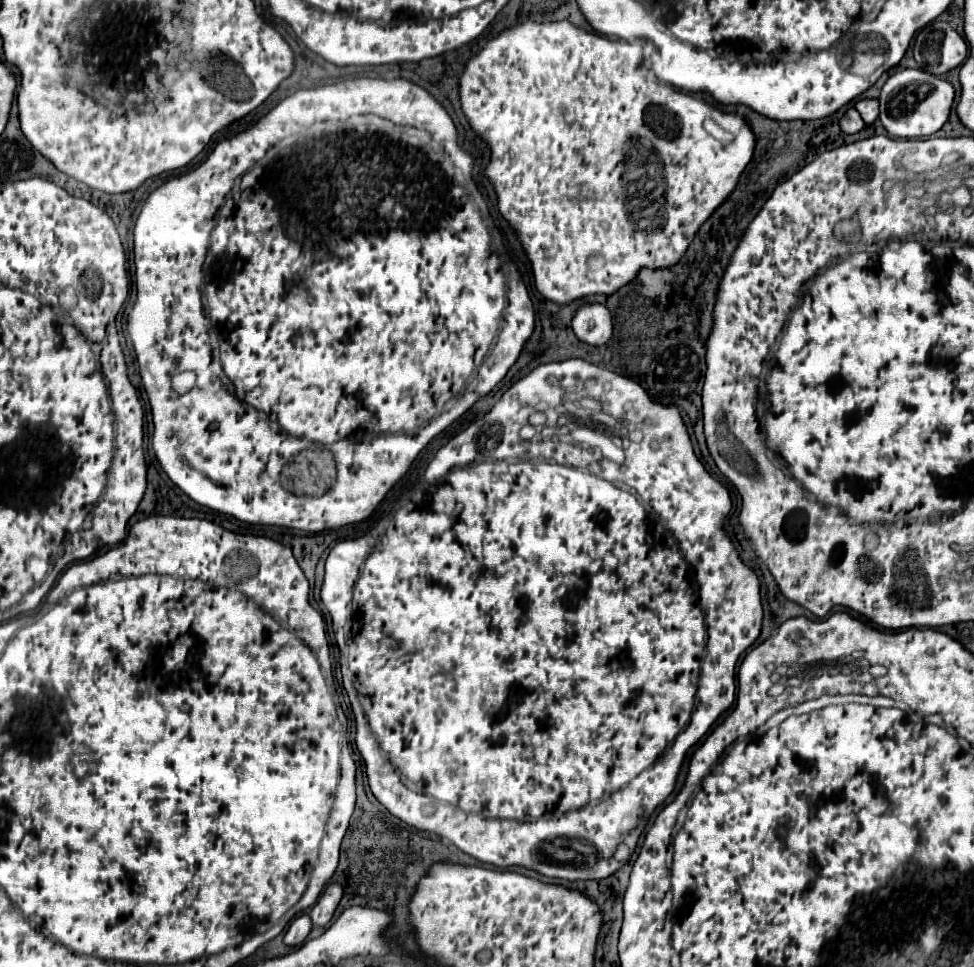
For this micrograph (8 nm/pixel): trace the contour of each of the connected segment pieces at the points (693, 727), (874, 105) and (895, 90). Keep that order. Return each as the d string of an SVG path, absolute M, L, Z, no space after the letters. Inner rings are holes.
M572 358L572 360L564 360L564 362L548 362L548 363L546 363L546 364L540 364L540 366L538 366L538 368L534 368L534 370L532 370L532 372L528 372L528 374L526 374L526 376L524 376L524 378L520 378L520 380L518 380L518 382L516 382L516 384L512 384L512 386L510 386L510 388L508 388L508 390L506 390L506 392L504 392L504 394L502 394L502 398L500 398L500 400L498 400L498 404L496 404L496 406L494 406L494 408L492 408L492 410L490 410L490 412L488 412L488 414L484 414L484 416L482 416L482 418L478 418L478 420L476 420L476 422L472 422L472 424L470 424L470 426L468 426L468 428L466 428L466 430L464 430L464 432L460 432L460 434L456 434L456 436L454 436L454 438L452 438L452 440L450 440L450 442L448 442L448 444L446 444L446 446L442 446L442 448L440 448L440 450L438 450L438 452L436 452L436 456L434 456L434 460L432 460L432 462L430 462L430 466L428 466L428 470L426 470L426 478L422 478L422 480L420 480L420 484L418 484L418 486L416 486L416 488L414 488L414 490L412 490L412 494L410 494L410 500L408 500L408 504L406 504L406 506L402 506L402 508L400 508L400 510L398 510L398 512L396 512L396 514L394 514L394 518L392 518L392 520L390 520L390 524L388 524L388 526L386 526L386 530L384 530L384 534L382 534L382 536L380 536L380 538L378 538L378 536L376 536L376 534L372 534L372 532L368 532L368 534L364 534L364 536L360 536L360 538L354 538L354 540L344 540L344 542L338 542L338 544L336 544L336 546L334 546L334 548L332 548L332 550L330 550L330 554L328 554L328 558L326 558L326 574L324 574L324 582L322 582L322 590L320 590L320 600L322 600L322 604L324 604L324 606L326 606L326 610L328 610L328 612L330 612L330 616L331 616L331 617L332 617L332 628L334 628L334 632L335 632L335 641L336 641L336 645L337 645L337 647L338 647L338 649L339 649L339 651L340 651L340 657L341 657L341 658L340 658L340 664L341 664L341 671L342 671L342 680L343 680L343 687L344 687L344 688L346 688L346 692L348 692L348 696L350 696L350 703L351 703L351 708L352 708L352 711L353 711L353 714L354 714L354 718L356 718L356 748L358 748L358 752L360 752L360 756L362 756L362 760L364 760L364 764L366 764L366 776L368 776L368 786L370 786L370 790L372 790L372 794L374 794L374 796L376 796L376 800L378 800L378 802L380 802L380 804L382 804L382 806L384 806L384 808L386 808L386 810L388 810L388 812L390 812L390 814L392 814L392 816L396 816L396 818L400 818L400 820L402 820L402 822L406 822L406 824L408 824L408 826L414 826L414 828L418 828L418 830L424 830L424 832L432 832L432 834L438 834L438 836L440 836L440 838L448 838L448 840L450 840L450 842L452 842L452 844L454 844L454 846L456 846L456 848L458 848L458 850L462 850L462 852L464 852L464 854L468 854L468 856L472 856L472 858L476 858L476 860L478 860L478 862L484 862L484 864L492 864L492 866L498 866L498 868L510 868L510 866L520 866L520 868L528 868L528 870L534 870L534 872L538 872L538 874L542 874L542 876L548 876L548 878L560 878L560 880L568 880L568 882L578 882L578 880L602 880L602 878L608 878L608 876L612 876L612 874L614 874L614 872L616 872L616 870L620 870L620 866L622 866L622 864L620 864L620 862L618 862L618 860L616 860L616 858L614 858L614 852L616 852L616 848L618 848L618 844L622 844L622 842L624 842L624 840L626 840L626 838L628 838L628 836L630 836L630 834L632 834L632 832L634 832L634 830L636 830L636 832L638 832L638 836L640 836L640 834L642 834L642 830L644 830L644 826L646 826L646 822L648 822L648 818L650 818L650 814L652 814L652 812L654 812L654 810L656 810L656 808L658 808L658 806L660 806L660 804L662 804L662 802L664 802L664 800L666 800L666 798L668 798L668 796L670 796L670 794L672 794L672 792L674 792L674 786L676 786L676 780L678 780L678 774L680 774L680 768L682 768L682 762L684 762L684 758L686 758L686 754L688 754L688 750L690 750L690 748L692 748L692 746L694 746L694 744L698 744L698 742L700 742L700 738L702 738L702 736L704 736L704 734L706 734L706 732L708 732L708 730L710 730L710 728L712 728L712 726L714 726L714 722L716 722L716 720L718 720L718 718L720 718L720 716L722 716L722 714L724 714L724 712L726 712L726 710L728 710L728 708L730 708L730 706L732 706L732 702L734 702L734 698L736 698L736 680L734 680L734 678L736 678L736 662L738 662L738 658L740 658L740 654L742 654L742 652L746 652L746 650L748 650L748 648L750 648L750 646L752 646L752 644L754 644L754 642L756 642L756 638L758 638L758 636L760 636L760 628L762 628L762 616L764 616L764 614L762 614L762 602L760 602L760 582L758 582L758 578L756 578L756 574L754 574L754 572L752 572L752 570L750 570L750 568L748 568L748 566L744 566L744 562L742 562L742 560L740 560L740 558L738 558L738 552L736 552L736 550L734 550L734 545L733 545L733 543L732 543L732 540L731 540L731 539L730 539L730 537L729 537L729 536L728 536L728 535L727 535L727 533L726 533L726 532L725 532L725 530L724 530L724 528L723 528L723 524L724 524L724 521L725 521L725 519L726 519L726 518L727 518L727 516L728 516L728 515L727 515L727 514L729 514L729 513L730 513L730 511L731 511L731 509L732 509L732 500L731 500L731 497L730 497L730 493L729 493L729 491L728 491L728 490L727 490L727 489L726 489L726 488L725 488L725 487L724 487L724 486L722 486L722 484L721 484L721 483L720 483L720 482L719 482L719 481L718 481L718 480L716 480L716 479L715 479L715 478L712 478L712 476L711 476L711 475L710 475L710 474L709 474L709 473L708 473L708 472L706 472L706 470L705 470L705 469L704 469L704 466L702 466L702 464L700 464L700 460L696 460L696 454L694 454L694 448L692 448L692 442L690 442L690 436L688 436L688 432L686 432L686 426L684 426L684 420L682 420L682 414L680 414L680 410L678 410L678 408L674 408L674 406L662 406L662 404L658 404L658 402L654 402L654 400L650 400L650 396L648 396L648 394L646 394L646 390L644 390L644 388L642 388L642 386L640 386L640 384L638 384L638 382L634 382L634 380L630 380L630 378L624 378L624 376L620 376L620 374L616 374L616 372L610 372L610 370L608 370L608 369L606 369L606 368L603 368L603 367L600 367L600 366L598 366L598 365L596 365L596 364L590 364L590 362L586 362L586 360L580 360L580 358ZM569 411L570 411L570 412L572 412L572 414L574 414L574 416L578 416L578 414L580 414L580 416L582 416L582 418L590 418L590 420L594 420L594 422L604 422L604 424L608 424L608 422L624 422L624 418L631 418L631 421L630 421L630 420L628 420L628 421L627 421L627 422L625 422L625 423L629 423L629 424L631 424L631 425L629 425L629 426L627 426L627 428L630 428L630 427L631 427L631 429L627 429L627 430L631 430L631 431L630 431L630 432L631 432L631 433L630 433L630 437L631 437L631 438L630 438L630 437L629 437L629 439L630 439L630 440L632 440L632 439L634 439L634 432L635 432L635 440L642 440L642 442L638 442L638 444L630 444L630 446L628 446L628 450L626 450L626 462L624 462L624 470L626 470L626 472L624 472L624 475L623 475L623 474L610 474L610 475L614 475L614 476L609 476L609 474L605 474L605 473L606 473L606 472L605 472L605 471L606 471L606 470L604 470L604 469L603 469L603 466L602 466L602 463L601 463L601 461L602 461L602 459L600 459L600 456L598 456L598 455L597 455L597 456L596 456L596 455L595 455L595 456L593 456L593 455L592 455L592 452L591 452L591 453L590 453L590 451L589 451L589 450L584 450L584 449L583 449L583 452L584 452L584 453L583 453L583 452L582 452L582 454L581 454L581 455L580 455L580 456L578 456L578 457L577 457L577 458L578 458L578 459L575 459L575 458L574 458L574 457L572 457L572 456L571 456L571 457L570 457L570 455L569 455L569 456L568 456L568 455L567 455L567 454L568 454L568 453L569 453L569 454L570 454L570 453L571 453L571 451L572 451L572 450L571 450L571 447L570 447L570 445L571 445L571 444L570 444L570 442L569 442L569 441L574 441L574 439L573 439L573 438L572 438L572 437L571 437L571 436L570 436L570 434L568 434L568 435L566 435L566 436L562 436L562 435L561 435L561 438L552 438L552 439L551 439L551 440L550 440L550 439L549 439L549 440L547 440L547 439L546 439L546 440L545 440L545 439L544 439L544 440L541 440L541 439L532 439L532 440L523 440L523 439L521 439L521 438L520 438L520 436L518 436L518 432L520 432L520 428L522 428L522 426L526 426L526 424L528 424L528 423L529 423L529 422L531 422L531 421L532 421L532 419L531 419L531 418L532 418L532 416L534 416L534 415L537 415L537 413L538 413L538 412L541 412L541 413L543 413L543 415L545 415L545 416L546 416L546 419L547 419L547 422L546 422L546 424L547 424L547 426L550 426L550 427L553 427L553 426L559 426L559 422L560 422L560 421L559 421L559 419L560 419L560 418L559 418L559 417L561 417L561 415L565 415L565 417L567 417L567 416L568 416L568 417L569 417L569 416L570 416L570 414L569 414ZM682 554L686 554L686 560L688 560L688 564L690 564L690 568L692 568L692 566L694 566L694 580L696 580L696 582L697 582L697 583L698 583L698 596L696 596L696 584L694 584L694 588L692 588L692 580L688 580L688 564L686 564L686 560L684 560L684 556L682 556Z
M858 100L856 110L866 124L872 124L878 118L878 100Z
M898 70L894 72L880 94L880 122L896 138L922 138L938 132L954 102L954 88L948 80L938 78L924 70Z

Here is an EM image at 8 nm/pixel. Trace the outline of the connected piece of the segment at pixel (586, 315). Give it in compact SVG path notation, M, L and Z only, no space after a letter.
M584 304L572 320L574 334L590 346L606 346L612 338L612 316L604 304Z

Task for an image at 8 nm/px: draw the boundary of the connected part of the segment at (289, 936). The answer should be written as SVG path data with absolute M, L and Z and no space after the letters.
M300 914L298 918L294 918L294 922L290 924L290 928L286 930L284 942L286 942L288 946L300 946L300 944L308 938L310 930L312 930L312 920L310 920L310 916L308 916L308 914Z

